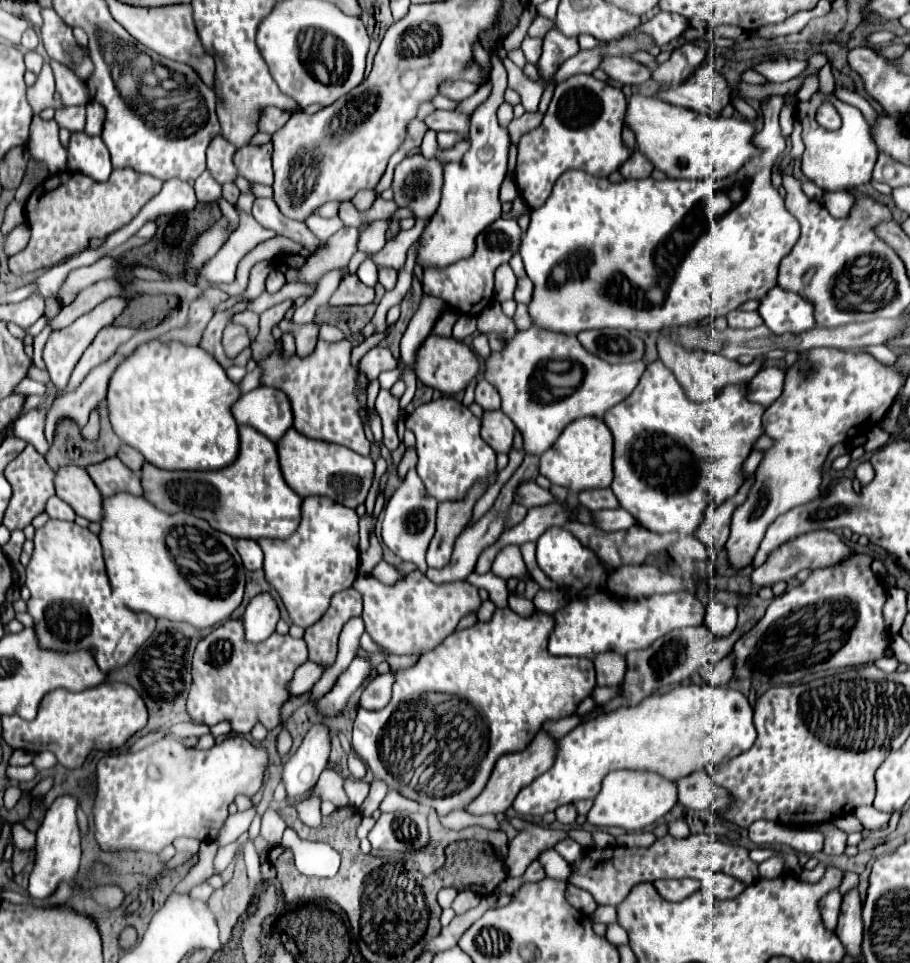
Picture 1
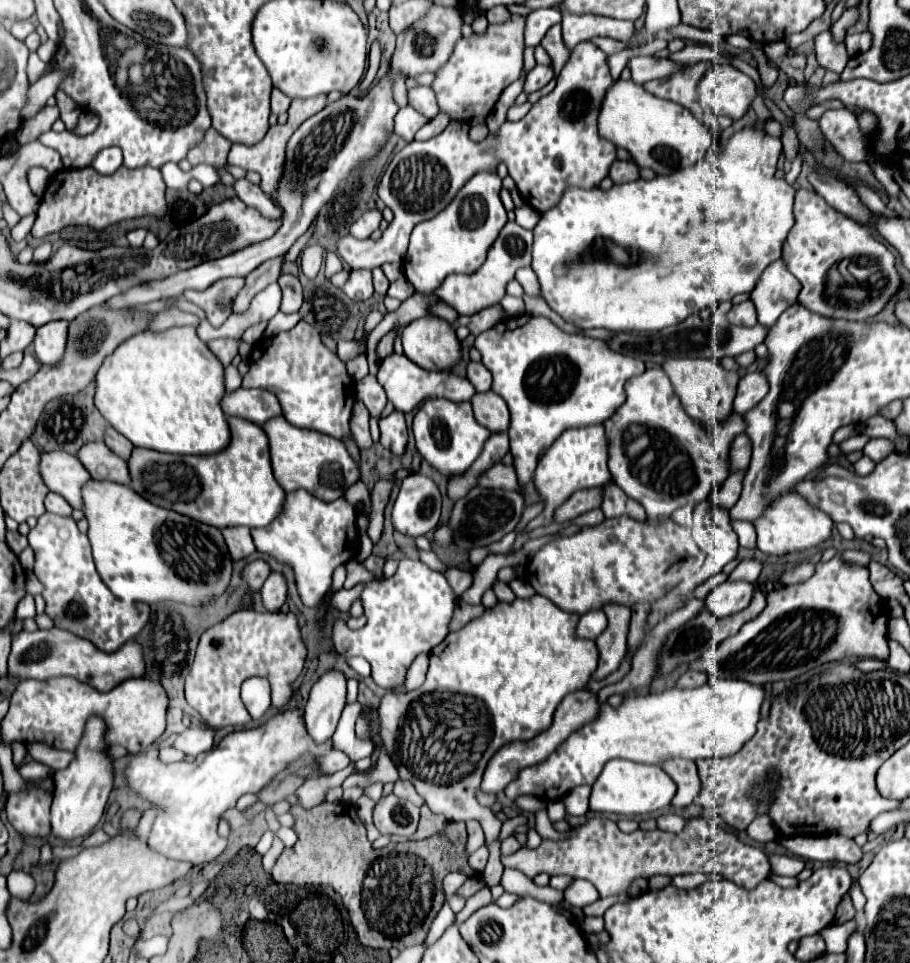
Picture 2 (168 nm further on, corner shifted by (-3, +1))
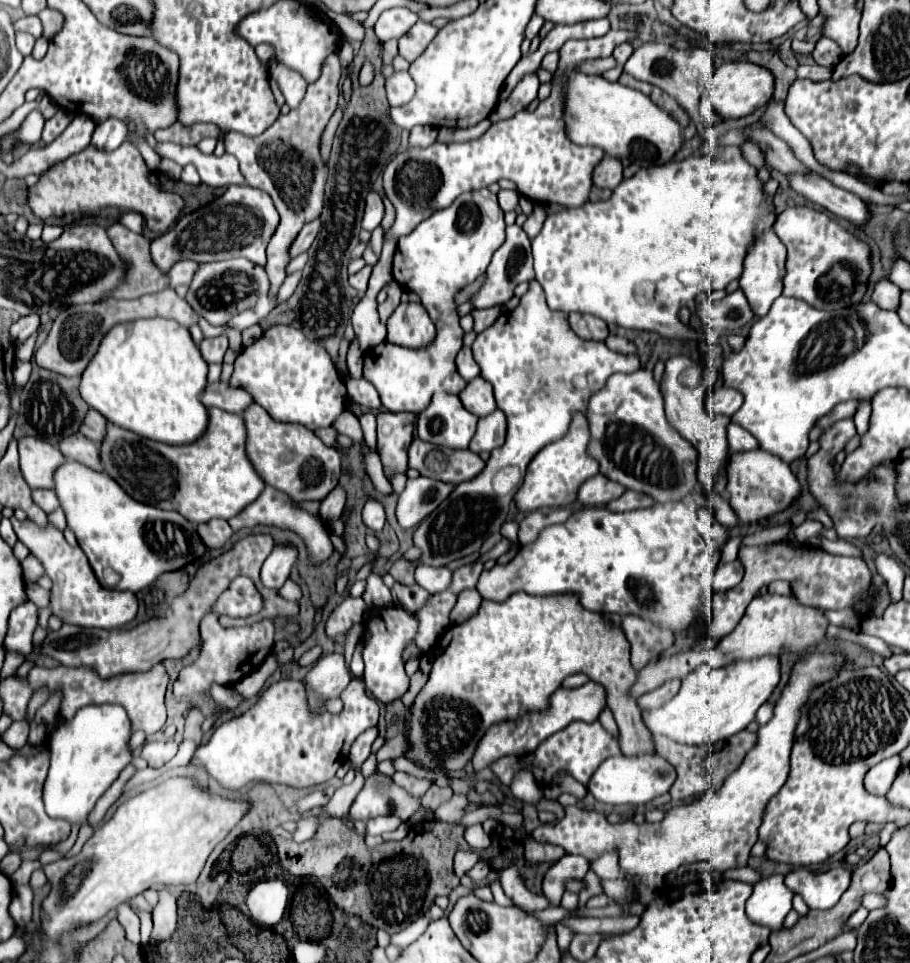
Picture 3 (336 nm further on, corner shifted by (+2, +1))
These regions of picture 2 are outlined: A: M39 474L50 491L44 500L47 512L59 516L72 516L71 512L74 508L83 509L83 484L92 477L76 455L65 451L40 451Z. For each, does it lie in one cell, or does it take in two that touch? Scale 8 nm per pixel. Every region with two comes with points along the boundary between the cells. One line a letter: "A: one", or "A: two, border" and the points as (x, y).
A: two, border (50, 491), (58, 493), (73, 508)

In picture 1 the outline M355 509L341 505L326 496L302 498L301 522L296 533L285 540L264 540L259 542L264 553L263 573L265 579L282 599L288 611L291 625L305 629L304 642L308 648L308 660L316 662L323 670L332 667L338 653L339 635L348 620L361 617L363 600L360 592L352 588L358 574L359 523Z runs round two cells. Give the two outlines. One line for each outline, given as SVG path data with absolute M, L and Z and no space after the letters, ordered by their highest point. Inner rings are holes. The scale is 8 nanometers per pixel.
M326 496L302 498L301 522L296 533L285 540L264 540L259 542L264 553L263 573L265 579L282 599L288 611L291 625L306 629L320 620L331 605L332 597L340 591L351 589L358 574L359 563L359 523L355 509L341 505Z
M356 589L336 593L323 617L305 629L303 639L308 648L308 660L316 662L323 670L332 667L336 662L339 635L345 623L352 617L361 617L362 611L363 600Z

